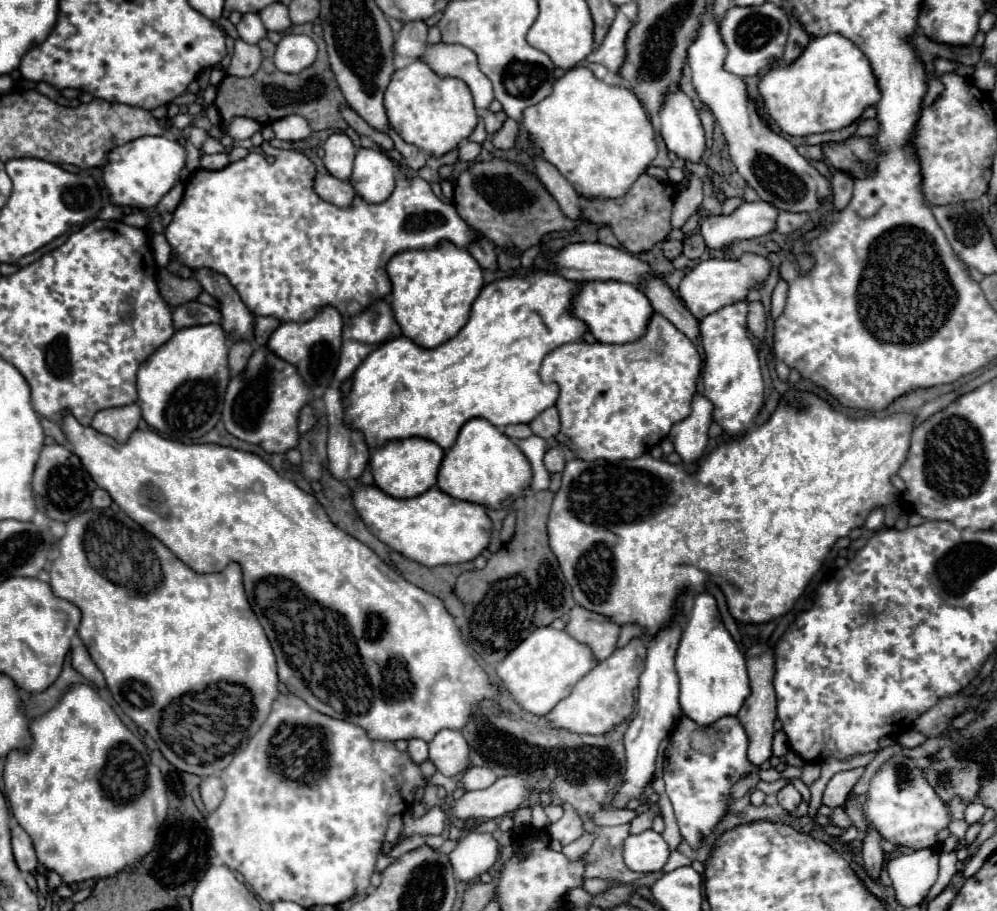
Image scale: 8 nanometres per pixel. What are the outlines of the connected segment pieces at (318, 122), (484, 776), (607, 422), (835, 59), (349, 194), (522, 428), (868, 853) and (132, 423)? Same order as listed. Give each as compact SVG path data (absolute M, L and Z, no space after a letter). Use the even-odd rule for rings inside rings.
M268 38L260 40L258 46L264 56L260 70L250 78L226 76L222 80L222 84L218 86L218 96L216 96L214 106L218 108L218 112L222 116L222 128L226 128L232 122L232 118L236 118L236 116L246 116L256 122L270 124L284 116L300 114L310 122L312 130L326 130L326 128L346 130L348 124L340 116L340 106L346 104L346 100L330 70L326 44L318 44L320 50L324 50L324 58L320 56L310 68L306 68L298 74L284 74L284 72L278 72L278 68L274 68L274 62L272 62L274 44Z
M470 766L464 772L462 778L462 788L464 790L484 790L488 786L492 786L496 782L496 776L490 768L482 768L482 766Z
M654 312L648 320L648 330L634 342L626 344L602 344L602 342L570 342L546 356L540 368L542 382L556 382L560 386L560 396L556 400L556 408L560 412L562 428L560 432L572 440L574 452L582 460L624 460L638 458L656 444L660 444L672 424L684 420L690 414L690 402L696 392L696 380L700 376L700 354L696 346L662 314ZM668 356L670 364L680 364L680 372L676 368L666 368L664 358Z
M840 34L812 38L794 62L768 70L758 82L758 92L764 100L768 116L788 136L842 130L850 126L864 112L864 108L874 106L880 100L868 58Z
M316 174L314 190L322 200L326 200L334 206L340 206L340 208L350 208L354 202L354 196L356 196L350 182L338 180L330 174Z
M510 424L510 426L504 428L504 434L506 434L508 438L512 438L512 440L520 440L520 438L532 436L528 424Z
M868 824L866 828L866 834L862 838L862 858L864 858L864 866L868 870L868 874L872 878L878 878L880 876L880 870L882 870L882 862L884 862L884 850L880 846L880 836L878 836L878 830Z
M132 404L132 406L100 410L90 426L122 444L138 428L138 422L140 422L140 408L138 404Z

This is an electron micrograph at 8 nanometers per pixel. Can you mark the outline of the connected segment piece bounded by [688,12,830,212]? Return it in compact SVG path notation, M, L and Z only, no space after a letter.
M704 14L702 26L698 30L696 40L688 50L688 66L692 70L692 84L700 96L700 100L710 108L716 116L716 122L722 126L722 132L728 140L732 162L736 164L740 176L748 182L756 194L772 204L776 210L786 212L814 212L820 208L822 200L830 196L828 180L814 170L804 156L796 152L796 148L782 136L774 134L756 114L754 104L746 96L746 86L740 76L734 76L722 68L726 58L726 46L720 38L720 28L714 24L712 14Z

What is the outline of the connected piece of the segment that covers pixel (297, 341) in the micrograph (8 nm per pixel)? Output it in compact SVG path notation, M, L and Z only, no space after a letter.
M328 306L322 308L312 320L308 322L286 322L270 336L268 348L288 364L298 368L298 374L310 388L326 388L332 380L334 368L338 366L340 356L340 342L342 342L342 316L336 308Z

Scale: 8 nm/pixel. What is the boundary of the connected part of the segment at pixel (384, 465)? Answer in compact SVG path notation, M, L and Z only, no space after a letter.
M424 438L392 440L372 454L370 468L374 474L374 484L392 498L420 496L436 484L436 474L438 474L442 456L444 456L444 450L438 444Z

